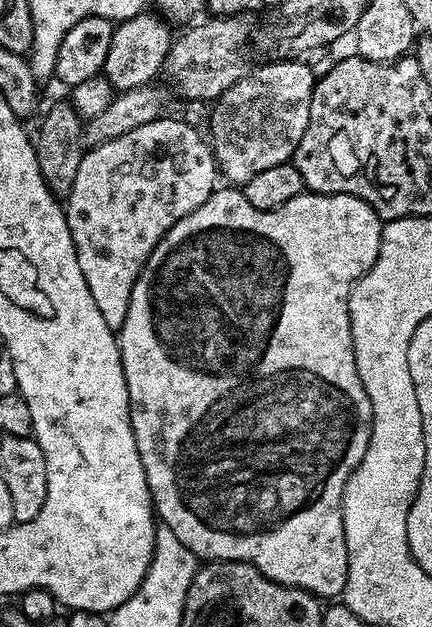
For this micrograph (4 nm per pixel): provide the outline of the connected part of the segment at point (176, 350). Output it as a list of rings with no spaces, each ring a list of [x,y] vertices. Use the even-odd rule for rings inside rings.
[[[223,188],[213,190],[206,200],[206,204],[202,204],[198,208],[194,208],[194,212],[182,216],[182,220],[178,220],[178,224],[174,224],[170,228],[170,232],[166,232],[166,236],[162,236],[162,240],[154,248],[154,252],[150,252],[150,256],[134,284],[134,292],[130,292],[130,308],[126,308],[126,320],[118,332],[120,359],[122,360],[122,368],[128,385],[128,395],[130,396],[130,424],[134,432],[134,440],[138,444],[138,456],[142,456],[142,468],[146,472],[146,484],[152,497],[152,509],[162,525],[170,528],[170,532],[174,532],[174,536],[178,536],[178,540],[182,540],[182,544],[186,544],[186,548],[190,548],[190,552],[194,552],[197,559],[213,562],[248,562],[254,568],[258,568],[258,572],[262,572],[267,578],[278,584],[306,590],[309,594],[314,594],[321,600],[327,600],[327,598],[332,598],[328,600],[336,600],[343,595],[346,588],[346,576],[348,575],[348,553],[346,552],[346,536],[344,535],[344,521],[342,520],[344,489],[346,488],[346,480],[358,468],[358,464],[366,452],[370,432],[372,431],[370,396],[366,396],[366,388],[358,376],[358,368],[354,360],[352,325],[348,315],[348,297],[352,294],[352,286],[355,282],[376,262],[378,248],[380,247],[382,220],[376,215],[374,208],[370,208],[370,204],[366,204],[360,198],[355,198],[353,194],[313,194],[305,192],[294,196],[294,200],[290,200],[273,210],[259,210],[254,208],[254,204],[250,204],[250,200],[246,200],[246,196],[239,189],[224,189],[228,190],[223,190]]]

